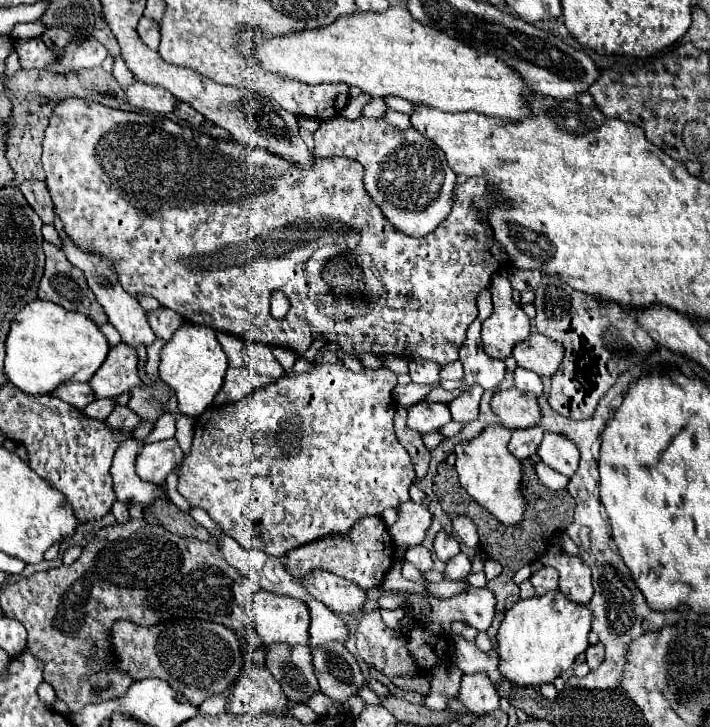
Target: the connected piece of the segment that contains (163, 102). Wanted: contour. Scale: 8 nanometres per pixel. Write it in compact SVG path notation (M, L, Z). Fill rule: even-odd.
M132 83L124 89L126 101L136 109L146 109L152 113L172 113L176 105L176 97L162 87L152 87L146 83Z

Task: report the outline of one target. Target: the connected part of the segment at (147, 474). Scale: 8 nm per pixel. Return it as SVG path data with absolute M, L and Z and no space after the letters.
M174 437L144 445L142 453L136 459L136 473L144 481L164 485L166 475L182 461L182 457L184 453Z

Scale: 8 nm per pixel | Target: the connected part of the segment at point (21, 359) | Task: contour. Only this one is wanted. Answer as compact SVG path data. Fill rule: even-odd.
M30 301L14 319L6 339L6 377L24 393L46 395L68 381L88 383L110 351L108 339L82 313L66 311L52 301Z

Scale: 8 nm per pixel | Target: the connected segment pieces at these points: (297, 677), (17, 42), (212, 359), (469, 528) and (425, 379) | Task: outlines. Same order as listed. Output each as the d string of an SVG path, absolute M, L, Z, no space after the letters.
M268 645L266 667L292 703L306 703L320 691L308 645Z
M14 39L14 49L20 55L20 63L24 69L40 69L60 61L60 53L44 45L40 39Z
M186 323L164 345L160 357L160 379L168 383L178 395L180 411L188 417L198 417L208 405L212 405L212 399L220 391L224 373L228 369L228 357L216 339L216 331L204 325Z
M456 517L456 519L452 519L452 525L454 525L454 535L456 535L462 543L466 543L466 545L472 547L472 549L478 547L476 525L474 525L470 519L466 519L466 517Z
M408 361L410 363L410 377L414 383L422 383L422 385L438 385L440 383L440 365L436 365L434 361Z

